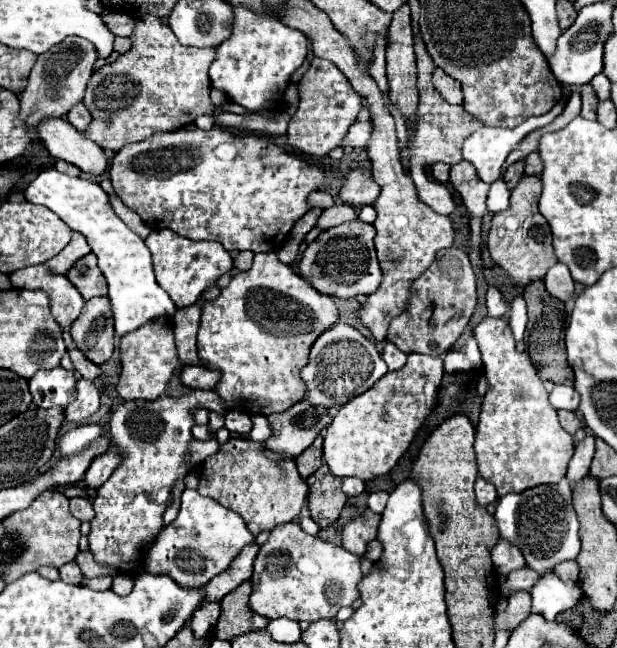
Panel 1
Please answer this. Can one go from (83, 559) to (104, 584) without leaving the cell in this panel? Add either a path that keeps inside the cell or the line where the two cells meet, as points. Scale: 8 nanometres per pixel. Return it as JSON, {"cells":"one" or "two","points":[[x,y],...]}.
{"cells":"two","points":[[83,578],[92,579],[107,575],[114,576]]}

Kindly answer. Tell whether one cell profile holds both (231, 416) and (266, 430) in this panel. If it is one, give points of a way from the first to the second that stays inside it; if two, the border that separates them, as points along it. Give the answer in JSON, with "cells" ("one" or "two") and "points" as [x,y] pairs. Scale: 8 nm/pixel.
{"cells":"two","points":[[247,438],[249,432],[252,430],[253,427],[252,417]]}

